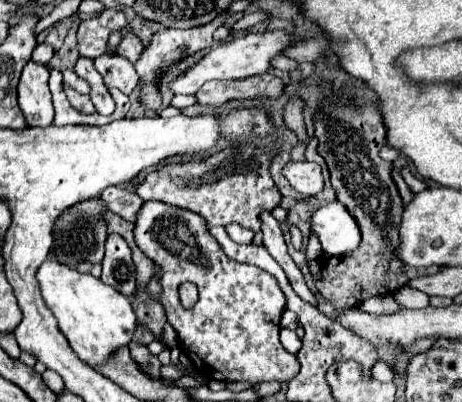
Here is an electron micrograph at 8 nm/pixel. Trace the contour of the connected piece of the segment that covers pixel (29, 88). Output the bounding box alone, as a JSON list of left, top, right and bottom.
[18,61,54,127]

